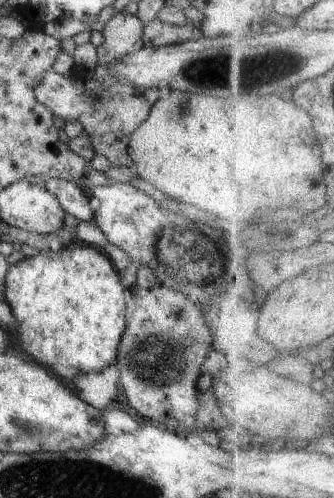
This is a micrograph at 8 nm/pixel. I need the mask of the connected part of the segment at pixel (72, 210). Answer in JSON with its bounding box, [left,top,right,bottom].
[44,178,94,223]

